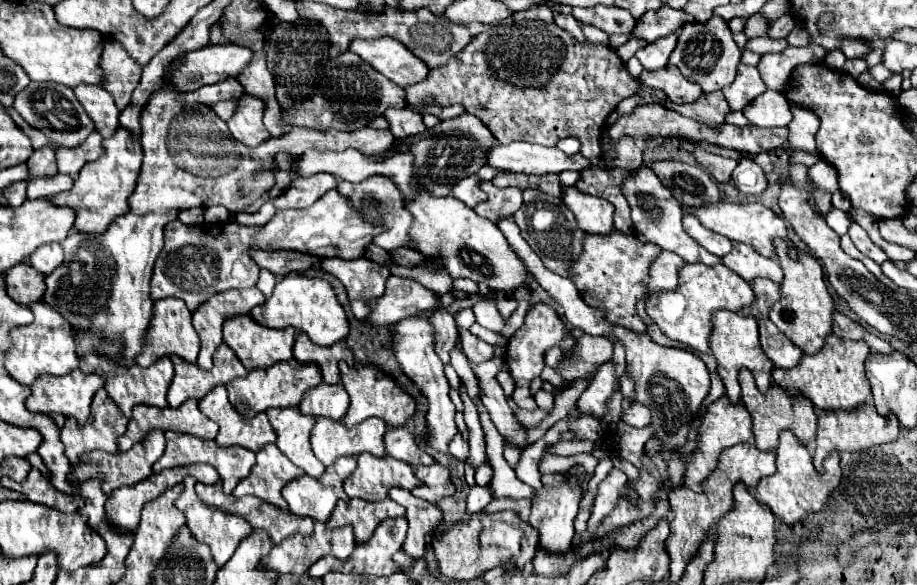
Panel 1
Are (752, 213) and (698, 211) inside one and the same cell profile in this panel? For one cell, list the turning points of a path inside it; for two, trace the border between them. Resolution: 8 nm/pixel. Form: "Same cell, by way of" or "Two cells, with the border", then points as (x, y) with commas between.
Same cell, by way of (725, 216)

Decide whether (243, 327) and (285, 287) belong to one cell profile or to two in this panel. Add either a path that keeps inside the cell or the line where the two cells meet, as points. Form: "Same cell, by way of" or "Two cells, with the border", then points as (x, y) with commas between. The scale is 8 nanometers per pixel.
Two cells, with the border (250, 313), (252, 315), (253, 321), (258, 322), (258, 324), (261, 324), (262, 326), (267, 326), (269, 329), (291, 328), (296, 329), (297, 333)

